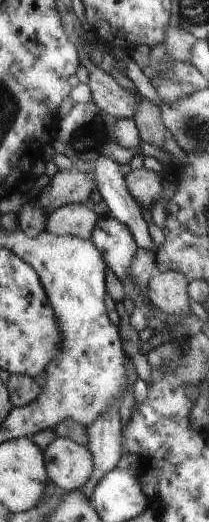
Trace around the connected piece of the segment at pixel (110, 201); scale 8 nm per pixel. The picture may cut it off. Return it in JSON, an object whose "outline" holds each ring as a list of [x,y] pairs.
{"outline":[[[103,154],[91,163],[96,187],[102,199],[106,201],[111,211],[110,215],[127,226],[134,235],[139,249],[155,250],[148,232],[148,225],[142,217],[139,202],[132,197],[126,177],[120,171],[121,165]]]}

